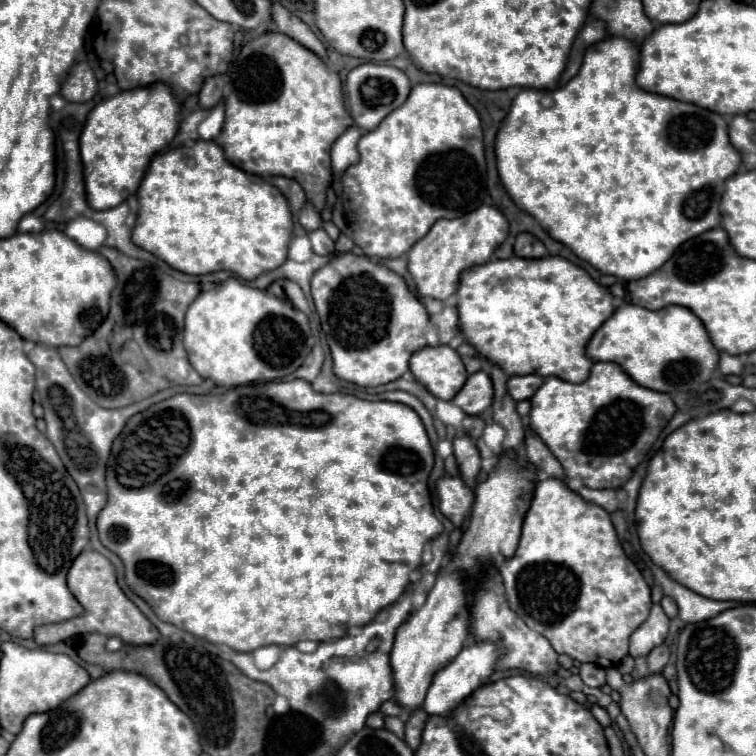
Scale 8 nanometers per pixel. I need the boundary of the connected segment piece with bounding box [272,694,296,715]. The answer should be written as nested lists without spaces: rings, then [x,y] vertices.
[[[276,694],[272,706],[275,713],[278,715],[282,715],[288,712],[296,712],[296,710],[292,710],[292,706],[290,706],[290,702],[288,702],[288,698],[286,698],[286,696],[282,696],[282,694]]]

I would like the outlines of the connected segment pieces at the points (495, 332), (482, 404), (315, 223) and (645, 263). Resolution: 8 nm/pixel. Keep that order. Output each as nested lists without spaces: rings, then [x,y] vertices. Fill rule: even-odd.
[[[546,256],[546,258],[506,258],[492,260],[484,266],[474,266],[462,274],[458,286],[458,312],[460,326],[466,340],[490,362],[502,366],[506,374],[542,374],[542,376],[558,376],[568,382],[584,382],[590,376],[592,360],[586,354],[586,344],[592,334],[614,314],[614,296],[610,290],[602,288],[590,274],[576,266],[574,262],[562,256]]]
[[[480,370],[468,376],[466,384],[462,386],[462,390],[454,396],[454,404],[458,404],[466,414],[482,414],[494,398],[494,388],[492,388],[492,380],[490,376]]]
[[[306,202],[306,204],[304,204],[304,208],[300,210],[300,224],[302,224],[308,232],[312,232],[312,230],[320,228],[320,224],[322,224],[320,212],[318,212],[310,202]]]
[[[608,36],[602,42],[592,44],[584,54],[584,62],[582,62],[580,72],[568,84],[564,84],[556,90],[550,90],[550,92],[524,88],[512,100],[512,108],[510,108],[510,112],[508,112],[500,132],[496,136],[498,174],[500,174],[504,188],[512,196],[514,204],[518,208],[522,208],[524,212],[532,214],[540,222],[540,226],[544,230],[548,230],[548,234],[554,240],[566,244],[578,258],[590,262],[602,274],[612,274],[620,280],[638,280],[638,278],[652,274],[654,270],[658,270],[662,266],[662,262],[666,262],[666,258],[670,258],[670,254],[674,254],[674,250],[682,242],[696,238],[698,234],[720,226],[720,222],[722,222],[720,198],[724,194],[724,182],[738,172],[740,162],[742,162],[740,150],[734,148],[730,138],[728,138],[728,122],[720,114],[704,110],[704,108],[694,106],[694,104],[678,102],[674,98],[666,98],[666,96],[642,90],[636,84],[638,60],[640,60],[640,50],[628,38]]]

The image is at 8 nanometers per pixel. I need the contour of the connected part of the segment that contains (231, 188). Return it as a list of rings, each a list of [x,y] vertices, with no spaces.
[[[196,140],[192,148],[182,146],[154,156],[138,188],[140,208],[136,226],[132,230],[132,242],[186,274],[230,270],[244,280],[254,280],[286,262],[288,244],[294,236],[292,214],[286,198],[274,186],[236,168],[222,154],[224,150],[216,142]]]

